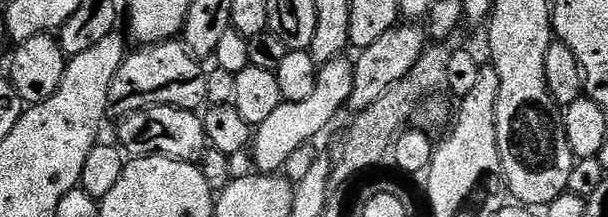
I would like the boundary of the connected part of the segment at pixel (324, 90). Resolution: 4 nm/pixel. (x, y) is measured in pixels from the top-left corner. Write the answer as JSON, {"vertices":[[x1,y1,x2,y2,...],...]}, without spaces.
{"vertices":[[344,55,333,59,329,63,325,63,319,71,317,79,317,87,302,103,289,103,284,101,283,104,277,107,277,111,272,111,266,117,265,123,254,126,249,152,256,170,263,175,275,175,282,170,283,164,289,159,289,155,293,155,293,151,297,151,297,147,302,145,310,145,316,139,318,133,323,133,331,125,331,120,338,115,339,112,344,112,349,95,353,93,353,75,355,74,355,62,350,56]]}

